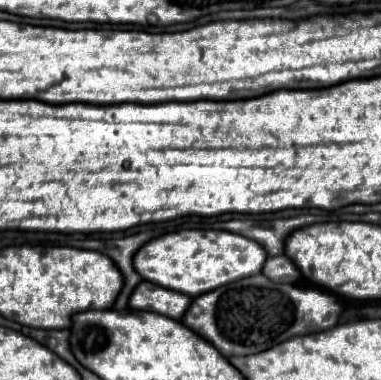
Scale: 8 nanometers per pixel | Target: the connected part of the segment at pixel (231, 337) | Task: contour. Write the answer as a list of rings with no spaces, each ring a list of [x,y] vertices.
[[[257,274],[239,282],[221,286],[211,294],[193,300],[183,316],[183,324],[209,340],[223,356],[249,356],[277,346],[293,336],[323,332],[339,322],[343,306],[339,298],[315,286],[277,284]]]

